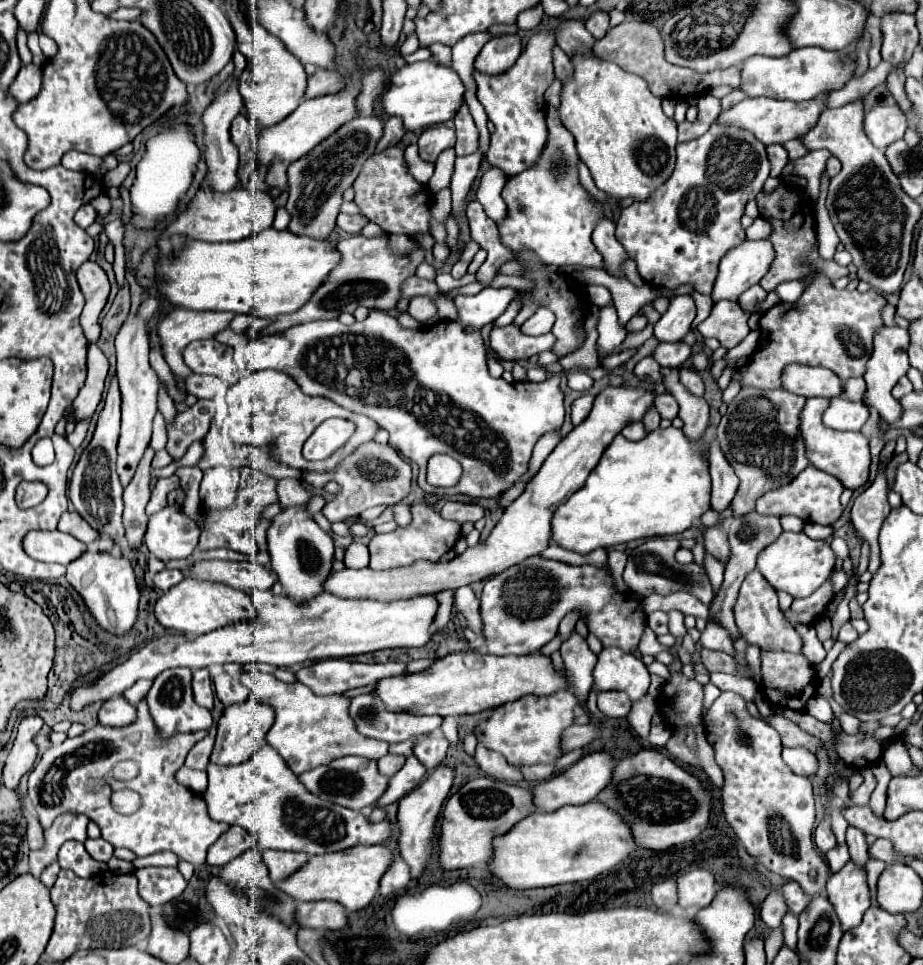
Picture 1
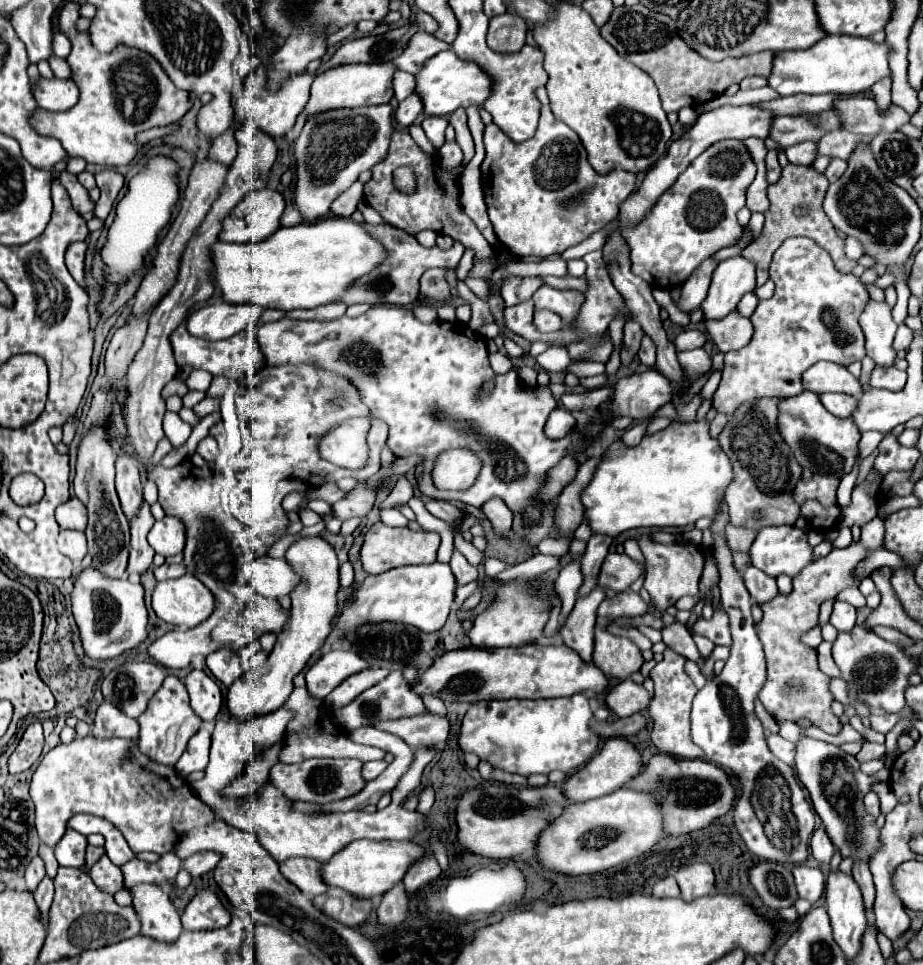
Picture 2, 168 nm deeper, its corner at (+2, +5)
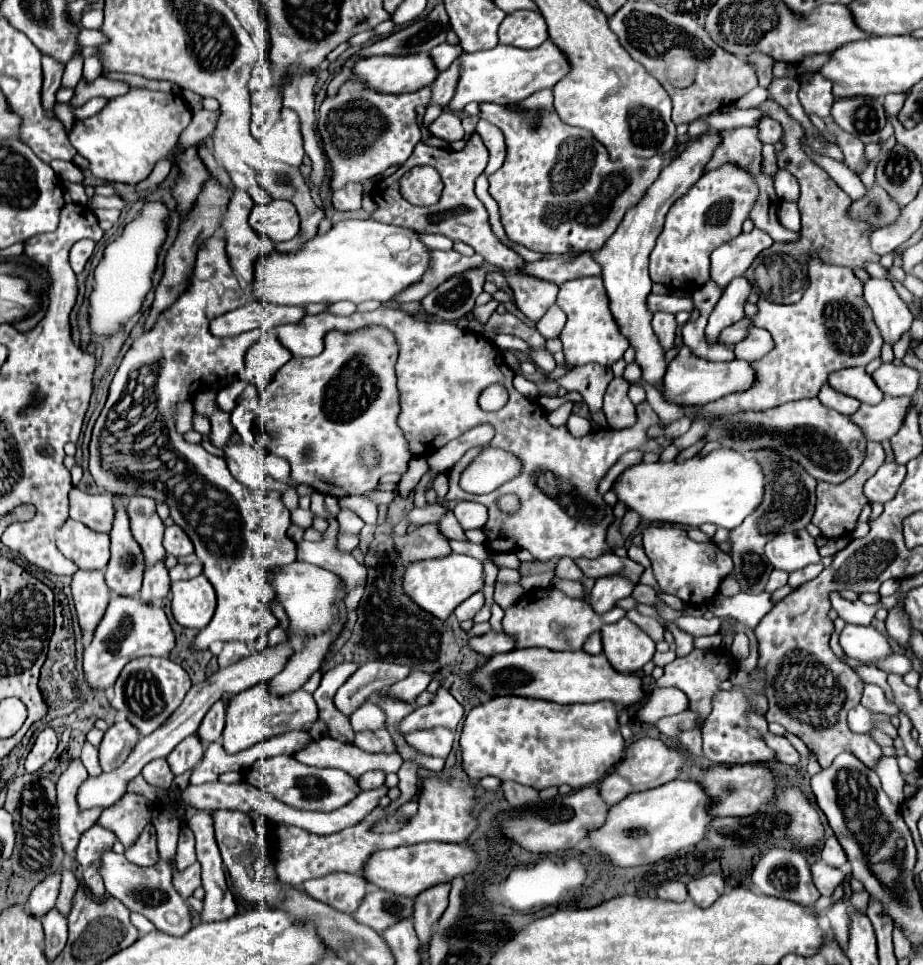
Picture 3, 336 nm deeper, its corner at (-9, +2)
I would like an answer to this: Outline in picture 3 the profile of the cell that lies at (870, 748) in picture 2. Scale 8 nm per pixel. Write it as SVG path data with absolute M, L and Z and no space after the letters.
M881 758L881 762L875 768L875 772L879 774L883 790L887 792L891 802L901 804L905 800L905 796L903 796L905 780L903 780L903 774L901 774L901 770L897 766L897 758Z

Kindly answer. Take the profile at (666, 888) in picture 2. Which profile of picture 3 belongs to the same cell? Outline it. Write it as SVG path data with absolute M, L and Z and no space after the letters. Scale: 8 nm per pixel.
M667 882L667 884L659 886L657 898L661 898L661 900L673 900L673 902L683 902L683 900L687 900L685 884L681 884L681 882Z

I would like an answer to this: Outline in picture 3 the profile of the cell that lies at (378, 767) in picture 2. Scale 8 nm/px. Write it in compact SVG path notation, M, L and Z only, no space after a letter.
M367 772L359 778L359 788L361 790L373 790L373 788L381 788L385 782L385 774L383 772Z

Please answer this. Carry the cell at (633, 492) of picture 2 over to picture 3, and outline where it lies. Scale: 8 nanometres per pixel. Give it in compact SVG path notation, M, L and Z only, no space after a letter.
M713 450L705 458L687 462L653 462L637 464L625 470L613 490L629 510L641 514L647 522L673 522L685 526L701 526L705 522L733 530L755 510L765 492L765 476L755 458L731 450Z

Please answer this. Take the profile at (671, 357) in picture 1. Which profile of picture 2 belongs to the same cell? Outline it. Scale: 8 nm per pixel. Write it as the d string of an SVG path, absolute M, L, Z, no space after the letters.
M682 331L674 339L676 351L690 351L690 349L702 347L704 343L706 343L706 333L702 333L702 331Z

